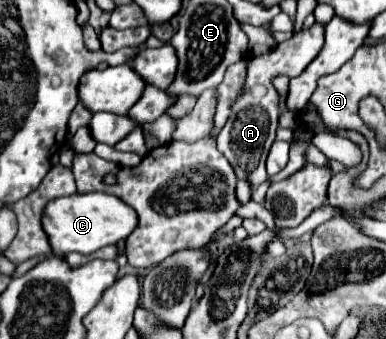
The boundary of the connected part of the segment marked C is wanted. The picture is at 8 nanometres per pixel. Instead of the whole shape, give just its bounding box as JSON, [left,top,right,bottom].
[42,193,136,257]

